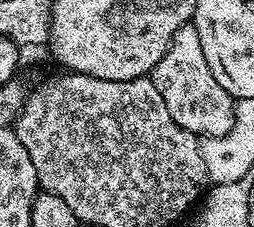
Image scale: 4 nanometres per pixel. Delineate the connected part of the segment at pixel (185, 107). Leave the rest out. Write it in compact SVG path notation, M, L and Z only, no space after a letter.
M186 23L180 27L178 34L170 42L166 54L154 66L150 79L162 94L162 102L166 102L166 110L170 110L170 118L182 126L182 130L192 133L197 138L205 136L224 136L232 128L232 119L236 117L233 97L218 86L218 78L210 74L210 65L206 62L206 54L202 54L202 42L198 39L198 30L193 24Z

